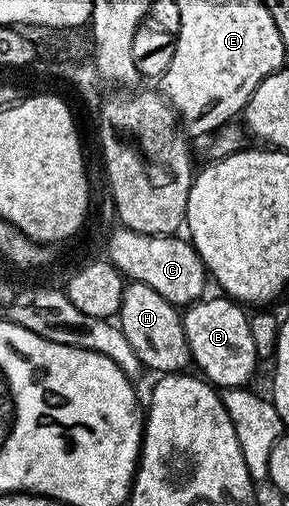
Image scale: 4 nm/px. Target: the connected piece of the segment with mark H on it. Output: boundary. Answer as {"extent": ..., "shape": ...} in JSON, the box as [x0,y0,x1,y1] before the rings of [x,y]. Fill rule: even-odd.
{"extent":[116,281,191,375],"shape":[[[127,281],[122,287],[116,325],[122,331],[124,340],[132,344],[132,352],[136,352],[147,371],[158,370],[159,375],[176,374],[185,371],[191,365],[190,349],[184,336],[184,324],[179,307],[164,300],[164,296],[156,292],[156,288],[148,288],[148,284],[143,282]]]}

